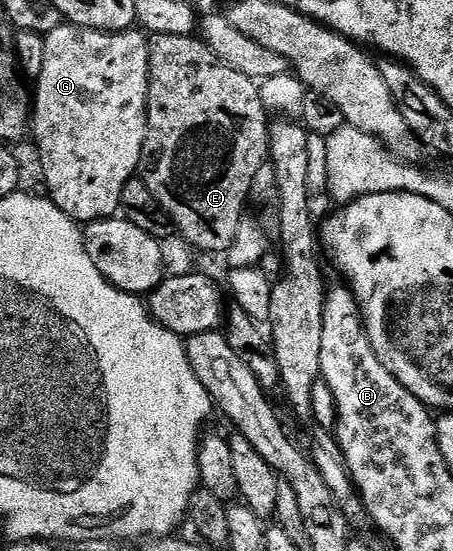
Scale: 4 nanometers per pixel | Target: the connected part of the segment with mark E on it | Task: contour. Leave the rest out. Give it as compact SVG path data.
M155 35L148 42L148 130L140 156L140 167L138 170L139 180L150 187L150 195L158 199L158 203L168 213L174 222L174 229L179 236L183 237L193 250L201 249L204 255L227 254L228 249L235 243L239 235L240 226L245 220L244 204L252 197L252 184L254 175L269 160L268 156L268 127L270 114L264 108L260 98L260 86L257 82L251 81L246 75L226 67L214 51L199 36L193 35L183 37L182 35Z

